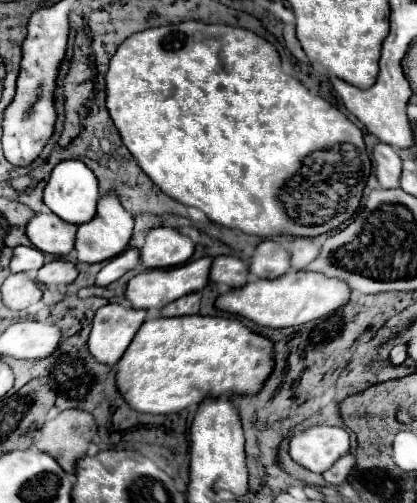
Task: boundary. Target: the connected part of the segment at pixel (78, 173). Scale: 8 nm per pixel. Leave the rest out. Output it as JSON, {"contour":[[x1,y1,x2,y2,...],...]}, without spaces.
{"contour":[[66,160,54,166,50,180,44,188,44,204,56,216,70,224,88,222,96,214,96,202,98,202,98,180,94,180,94,174,90,172,90,168,86,168,86,164,82,164,80,160]]}

